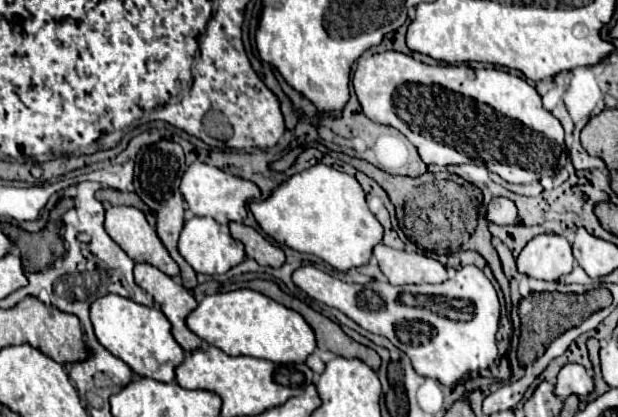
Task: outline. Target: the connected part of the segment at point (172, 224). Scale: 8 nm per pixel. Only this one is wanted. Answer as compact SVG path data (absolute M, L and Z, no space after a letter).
M161 140L153 146L141 148L139 154L135 156L133 190L157 214L157 234L159 234L161 242L165 244L165 248L169 250L171 258L179 264L181 278L183 278L181 282L191 290L197 284L195 272L177 252L177 238L179 238L181 228L183 228L183 196L179 192L179 182L181 182L183 172L185 172L185 156L183 156L181 146L175 142L169 142L169 140Z

